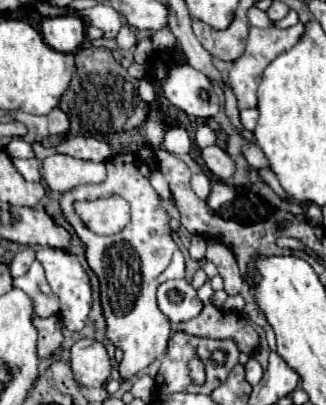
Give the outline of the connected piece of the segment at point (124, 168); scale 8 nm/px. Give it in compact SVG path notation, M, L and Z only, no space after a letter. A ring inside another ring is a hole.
M119 154L107 160L107 178L103 184L79 186L61 196L63 214L87 246L87 262L101 280L101 304L107 318L107 336L125 354L119 364L123 380L131 380L153 360L163 356L167 340L171 336L171 322L159 310L155 290L165 280L185 276L183 254L171 238L169 218L159 204L161 200L149 184L149 174L151 168L139 154ZM109 194L117 194L129 202L131 222L119 234L99 236L93 234L77 218L73 202L109 198Z

